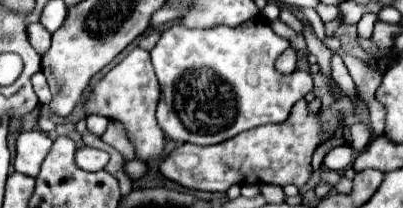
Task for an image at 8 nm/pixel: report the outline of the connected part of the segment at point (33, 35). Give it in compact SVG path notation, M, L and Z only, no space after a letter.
M29 23L27 25L27 35L29 35L29 41L39 55L43 55L49 49L51 33L41 23Z

